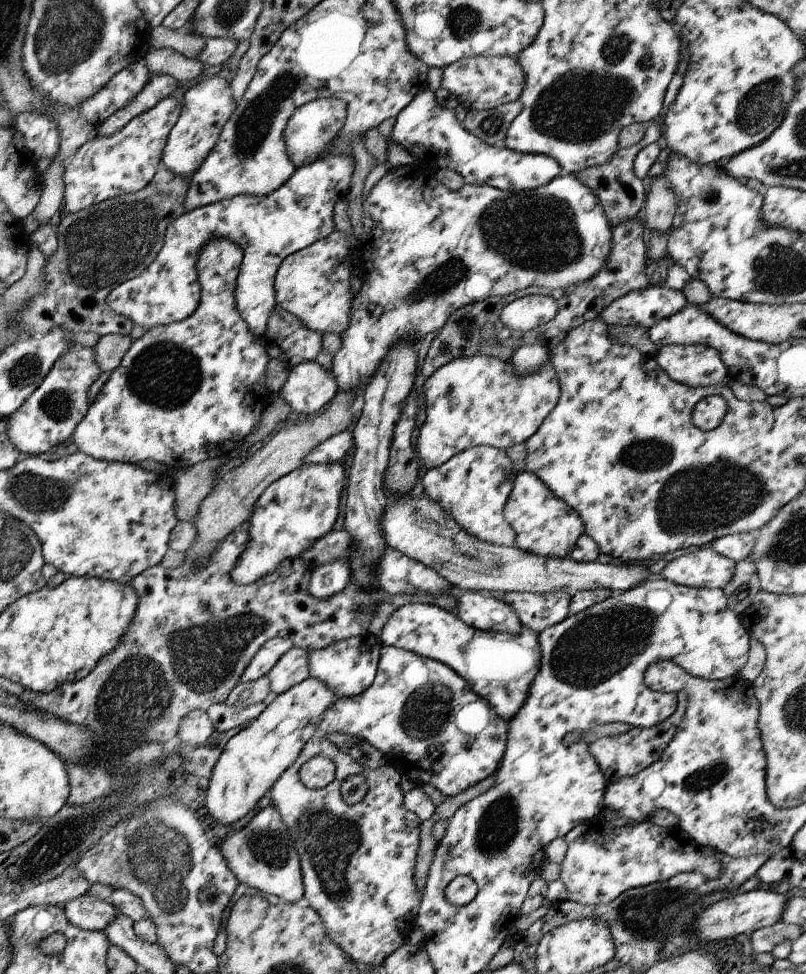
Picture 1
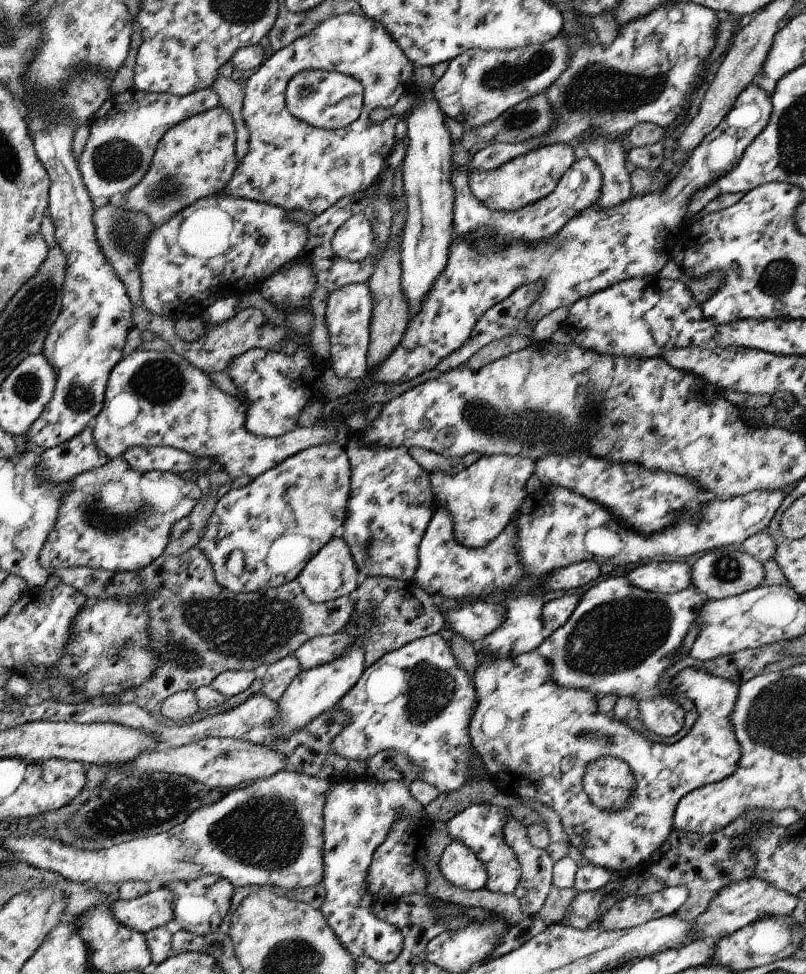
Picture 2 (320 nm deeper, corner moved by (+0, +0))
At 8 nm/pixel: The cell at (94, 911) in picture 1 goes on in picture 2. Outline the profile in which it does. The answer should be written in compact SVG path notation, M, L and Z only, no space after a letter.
M157 886L138 898L119 899L111 907L115 917L128 928L147 933L164 927L174 919L175 898L168 887Z

